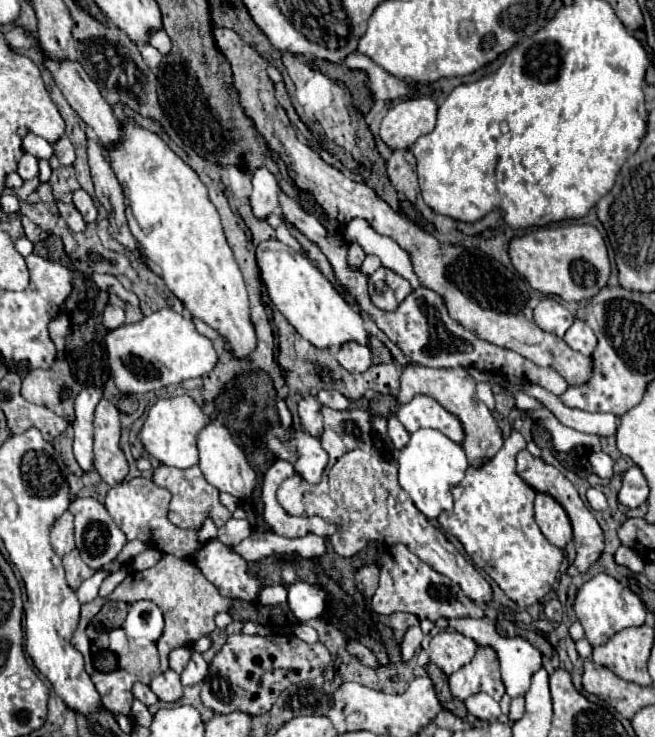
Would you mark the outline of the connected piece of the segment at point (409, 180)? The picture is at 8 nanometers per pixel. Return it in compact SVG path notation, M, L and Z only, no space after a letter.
M394 150L386 162L388 178L396 186L400 198L410 202L416 200L418 194L418 176L416 176L416 158L410 150Z

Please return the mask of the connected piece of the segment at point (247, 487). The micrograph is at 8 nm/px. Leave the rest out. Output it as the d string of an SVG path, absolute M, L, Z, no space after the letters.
M210 422L206 428L202 428L202 432L198 432L198 452L200 452L200 470L212 486L216 486L220 492L236 496L238 500L250 496L256 482L256 474L224 424Z

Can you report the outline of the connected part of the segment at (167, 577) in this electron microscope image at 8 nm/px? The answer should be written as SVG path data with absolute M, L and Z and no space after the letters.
M162 554L156 566L144 570L144 572L130 572L124 582L110 594L110 600L120 600L126 604L132 604L136 600L152 600L162 612L166 620L166 628L162 638L158 640L158 652L162 666L160 670L168 670L168 652L178 646L194 644L200 636L208 636L216 624L214 616L218 612L226 612L232 604L230 598L224 598L218 588L202 576L202 572L194 566L190 560L180 560L170 554Z

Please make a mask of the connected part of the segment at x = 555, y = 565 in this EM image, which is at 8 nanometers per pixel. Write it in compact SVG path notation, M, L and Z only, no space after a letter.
M512 430L496 456L478 468L468 466L466 476L452 490L454 508L442 512L438 522L462 542L472 562L480 566L518 608L528 608L552 590L564 550L554 548L534 520L536 490L516 472L516 454L522 448L526 448L526 440L518 430Z

